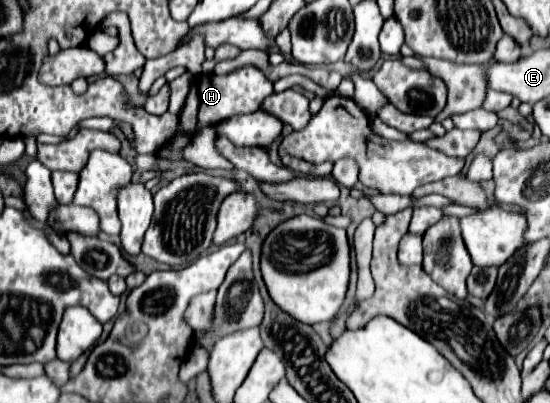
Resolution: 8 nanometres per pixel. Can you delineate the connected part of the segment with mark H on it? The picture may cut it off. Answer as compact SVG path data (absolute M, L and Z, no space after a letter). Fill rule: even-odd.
M246 64L242 68L236 68L230 74L196 74L196 78L190 84L190 92L186 96L184 108L178 114L178 128L174 138L184 136L188 140L192 140L202 128L218 124L226 118L238 116L238 114L252 114L260 108L262 100L266 96L270 96L272 90L272 82L252 64Z

